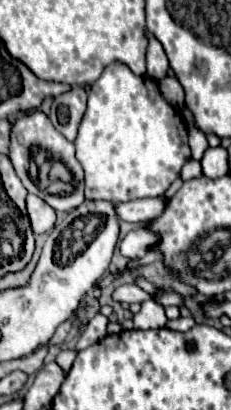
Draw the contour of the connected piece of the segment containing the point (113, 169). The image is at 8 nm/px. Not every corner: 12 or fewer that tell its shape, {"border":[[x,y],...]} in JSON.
{"border":[[111,62],[75,146],[85,198],[165,194],[191,160],[157,80]]}

